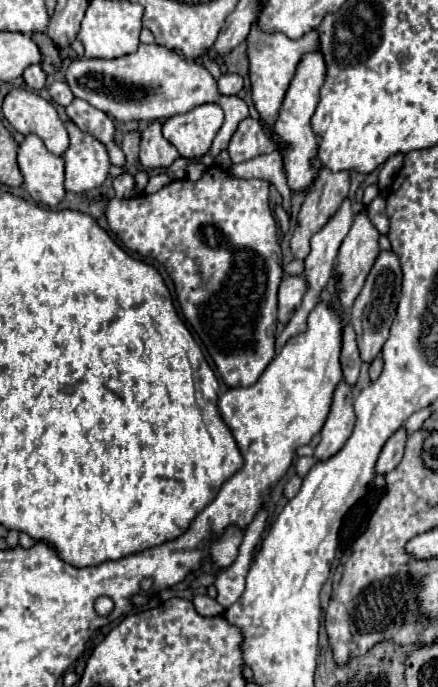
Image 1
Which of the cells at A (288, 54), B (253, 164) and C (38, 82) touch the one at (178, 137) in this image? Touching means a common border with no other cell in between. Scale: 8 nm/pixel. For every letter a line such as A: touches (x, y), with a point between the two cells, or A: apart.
A: apart
B: apart
C: apart

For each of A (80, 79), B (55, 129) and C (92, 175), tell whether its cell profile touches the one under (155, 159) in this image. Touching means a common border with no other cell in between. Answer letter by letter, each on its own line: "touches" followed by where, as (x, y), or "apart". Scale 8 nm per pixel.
A: touches (153, 120)
B: apart
C: apart

